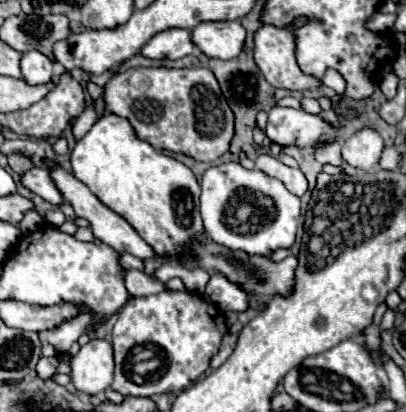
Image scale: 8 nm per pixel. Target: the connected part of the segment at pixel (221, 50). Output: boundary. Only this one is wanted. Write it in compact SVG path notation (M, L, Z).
M202 22L192 28L190 40L210 58L230 60L242 50L246 30L240 22Z

